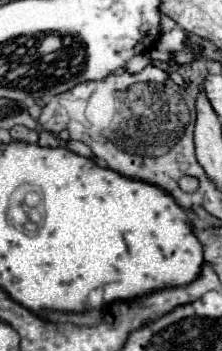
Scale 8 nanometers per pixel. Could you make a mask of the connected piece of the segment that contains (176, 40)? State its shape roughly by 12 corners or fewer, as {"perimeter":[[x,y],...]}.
{"perimeter":[[173,28],[153,44],[155,62],[169,62],[171,52],[183,48],[185,30]]}

